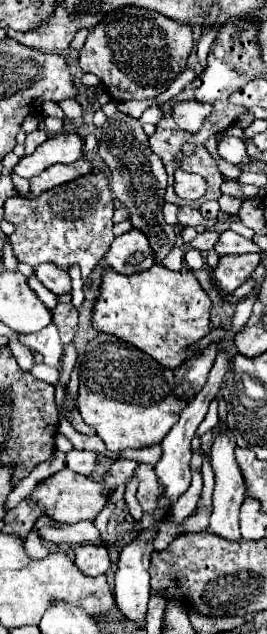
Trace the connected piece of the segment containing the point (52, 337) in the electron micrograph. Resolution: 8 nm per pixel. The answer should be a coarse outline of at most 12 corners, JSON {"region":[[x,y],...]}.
{"region":[[54,323],[32,335],[16,335],[42,355],[42,363],[60,369],[64,345]]}

